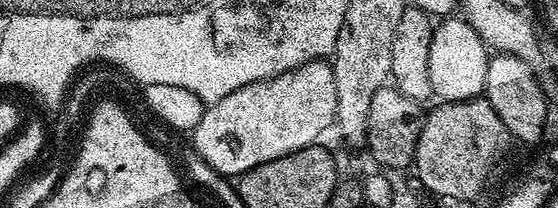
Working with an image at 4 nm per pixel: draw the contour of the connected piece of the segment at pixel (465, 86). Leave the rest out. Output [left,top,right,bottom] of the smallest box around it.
[430,16,489,103]

